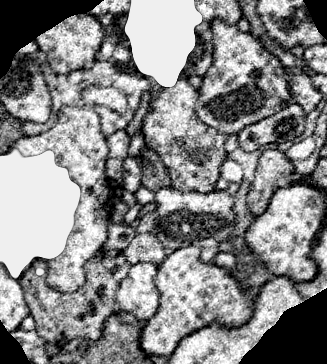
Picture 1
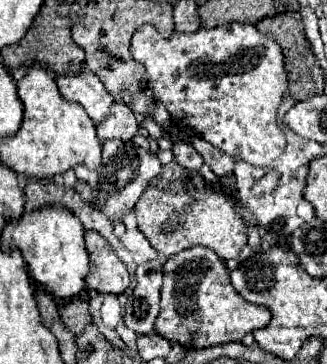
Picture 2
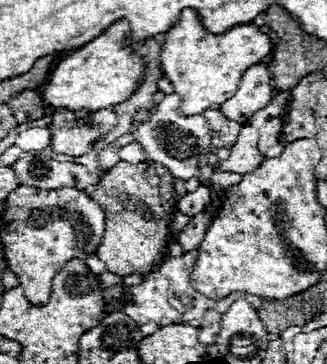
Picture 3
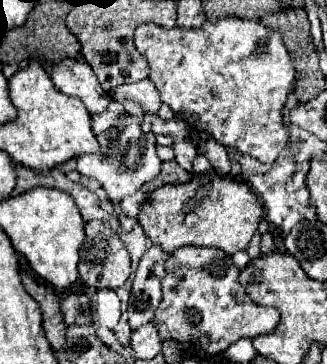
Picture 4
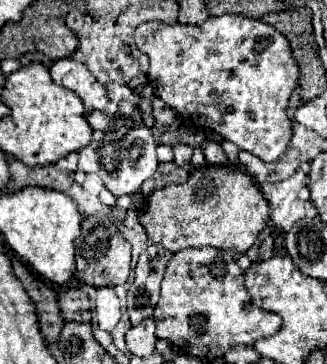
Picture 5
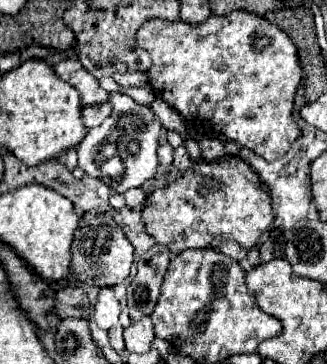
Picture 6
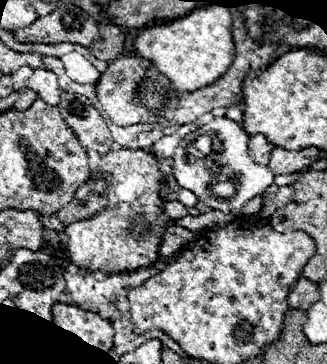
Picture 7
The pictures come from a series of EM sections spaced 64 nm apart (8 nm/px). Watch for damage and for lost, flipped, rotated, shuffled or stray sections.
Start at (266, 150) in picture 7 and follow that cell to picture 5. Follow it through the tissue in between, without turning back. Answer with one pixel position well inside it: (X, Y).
(99, 120)

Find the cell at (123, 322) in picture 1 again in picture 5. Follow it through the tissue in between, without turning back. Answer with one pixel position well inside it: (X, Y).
(43, 28)

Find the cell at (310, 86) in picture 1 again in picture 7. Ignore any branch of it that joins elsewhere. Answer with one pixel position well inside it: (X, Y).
(43, 84)

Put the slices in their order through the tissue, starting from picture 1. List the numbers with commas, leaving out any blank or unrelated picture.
1, 2, 3, 4, 5, 6, 7

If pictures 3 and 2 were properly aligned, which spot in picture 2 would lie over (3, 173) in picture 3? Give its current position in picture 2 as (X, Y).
(140, 341)

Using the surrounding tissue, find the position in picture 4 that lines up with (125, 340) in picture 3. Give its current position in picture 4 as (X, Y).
(318, 234)

